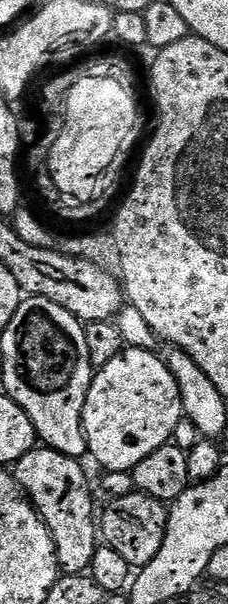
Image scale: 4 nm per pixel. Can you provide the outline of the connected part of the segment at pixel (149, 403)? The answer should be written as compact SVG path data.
M126 346L123 350L123 354L116 356L112 362L107 362L107 366L96 369L93 381L89 387L89 393L87 394L87 402L83 406L83 430L85 431L87 446L89 447L88 455L90 457L94 456L94 458L109 472L132 473L133 468L139 466L139 462L143 462L143 458L147 458L147 454L155 454L155 450L159 450L159 446L163 446L172 441L175 426L183 419L181 410L181 391L175 382L175 378L171 374L168 363L166 363L162 357L160 360L159 356L160 355L158 355L156 351Z

